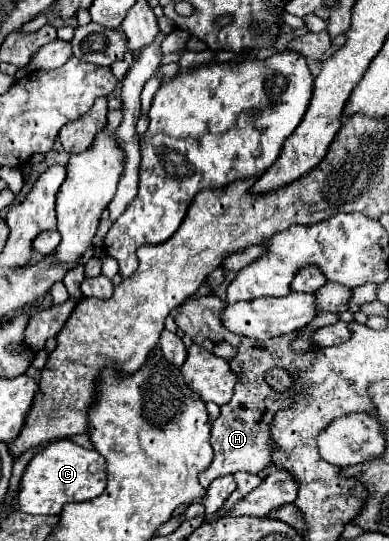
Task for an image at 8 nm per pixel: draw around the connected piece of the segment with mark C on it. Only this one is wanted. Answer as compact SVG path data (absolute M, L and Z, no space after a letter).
M70 440L50 442L26 466L20 482L18 510L26 514L60 514L68 502L84 502L106 490L106 462L96 450L86 450Z

